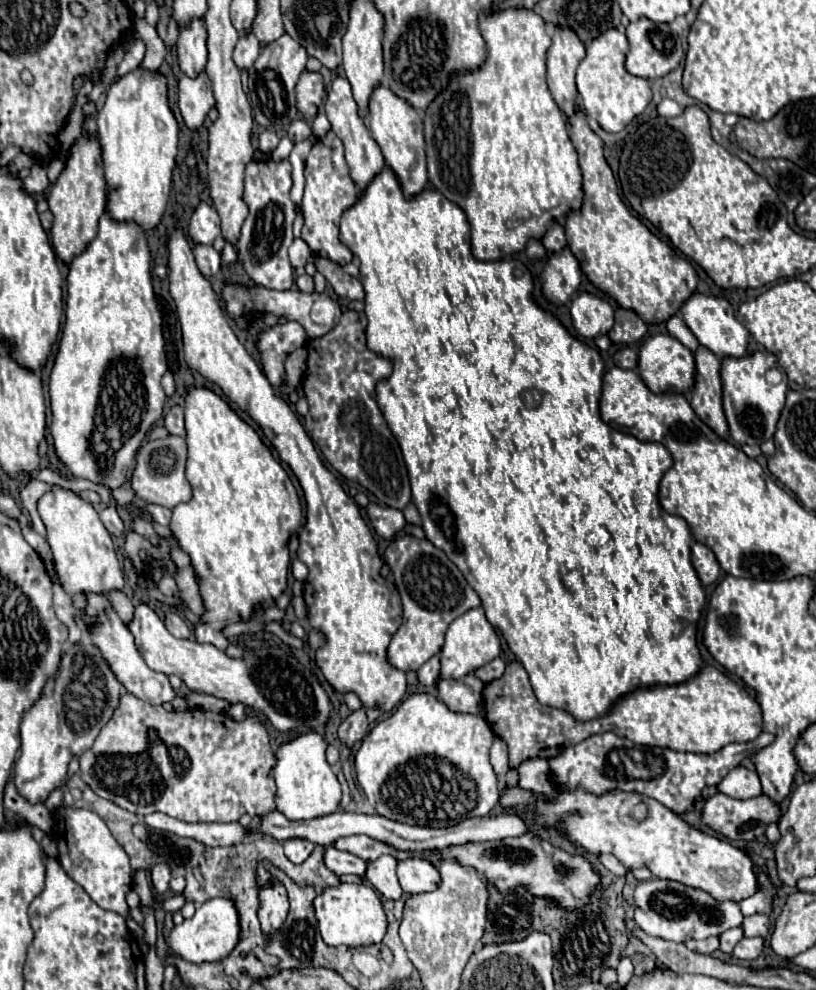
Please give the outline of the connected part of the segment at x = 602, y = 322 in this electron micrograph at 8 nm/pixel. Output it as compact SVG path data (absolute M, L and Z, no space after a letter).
M587 291L579 293L573 299L571 315L577 333L585 339L595 339L597 335L609 333L613 327L613 307L609 301Z

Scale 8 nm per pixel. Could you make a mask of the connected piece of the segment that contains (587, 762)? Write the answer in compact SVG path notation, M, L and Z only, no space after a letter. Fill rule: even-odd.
M601 733L601 735L591 735L589 739L573 747L567 747L561 755L549 759L549 767L553 781L561 789L581 787L589 793L601 795L605 791L613 791L619 787L623 791L637 791L641 795L653 797L675 813L685 813L693 809L697 797L705 787L717 785L733 767L739 767L745 757L769 745L771 741L773 735L761 733L755 741L729 743L721 751L715 751L713 755L705 755L705 753L679 753L661 747L641 747L625 737L613 733Z

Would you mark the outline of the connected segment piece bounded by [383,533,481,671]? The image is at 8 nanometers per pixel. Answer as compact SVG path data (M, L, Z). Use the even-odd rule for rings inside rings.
M401 533L389 543L383 559L393 571L395 587L403 603L403 623L393 635L387 651L389 663L401 671L417 671L427 659L441 651L449 623L467 609L479 607L481 599L469 587L457 565L427 539Z

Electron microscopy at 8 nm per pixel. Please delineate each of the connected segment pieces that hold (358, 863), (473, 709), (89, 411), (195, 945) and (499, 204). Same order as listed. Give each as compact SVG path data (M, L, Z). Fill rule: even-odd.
M325 847L323 853L323 863L329 871L333 871L337 877L345 873L355 873L355 875L365 875L365 861L359 859L357 855L351 855L347 851L337 851L335 847Z
M469 673L465 679L437 679L439 699L457 713L473 713L483 717L481 691L483 683Z
M107 211L99 219L99 231L93 241L87 243L87 247L73 257L69 263L69 275L67 275L67 307L65 307L65 327L61 333L59 349L55 355L55 363L49 375L49 395L51 395L51 411L53 411L53 423L51 423L51 435L55 441L55 449L59 459L69 467L69 471L81 479L91 479L97 483L107 485L109 489L121 487L127 479L129 467L135 459L137 449L141 447L141 441L147 437L149 429L161 421L163 417L163 403L165 403L165 393L161 389L161 377L168 371L167 359L165 359L165 341L161 333L161 313L155 301L153 285L151 285L151 255L149 255L149 245L145 231L141 225L133 221L115 221Z
M211 899L195 909L191 919L185 919L181 925L175 925L167 935L167 947L171 955L177 955L189 963L201 961L221 961L227 957L239 941L239 915L231 899Z
M483 9L479 15L479 29L481 29L481 35L487 43L487 59L475 71L451 75L449 87L445 87L445 91L441 91L441 95L437 95L437 99L433 99L433 103L429 103L429 107L425 109L425 117L423 117L423 121L425 121L425 151L427 151L429 183L435 189L439 189L449 201L457 203L467 213L467 219L471 225L471 251L473 251L473 255L481 261L497 261L497 259L505 259L507 255L525 249L525 245L531 237L541 239L543 233L547 231L547 227L551 225L551 221L555 221L555 219L565 221L569 211L581 207L583 189L581 189L581 169L577 163L577 151L575 151L573 143L569 141L565 115L557 107L555 99L551 97L551 91L549 91L547 81L545 81L545 73L547 73L545 71L545 55L547 55L547 49L551 47L551 37L545 33L545 21L533 9L505 9L505 11L495 9L491 13L487 9Z

